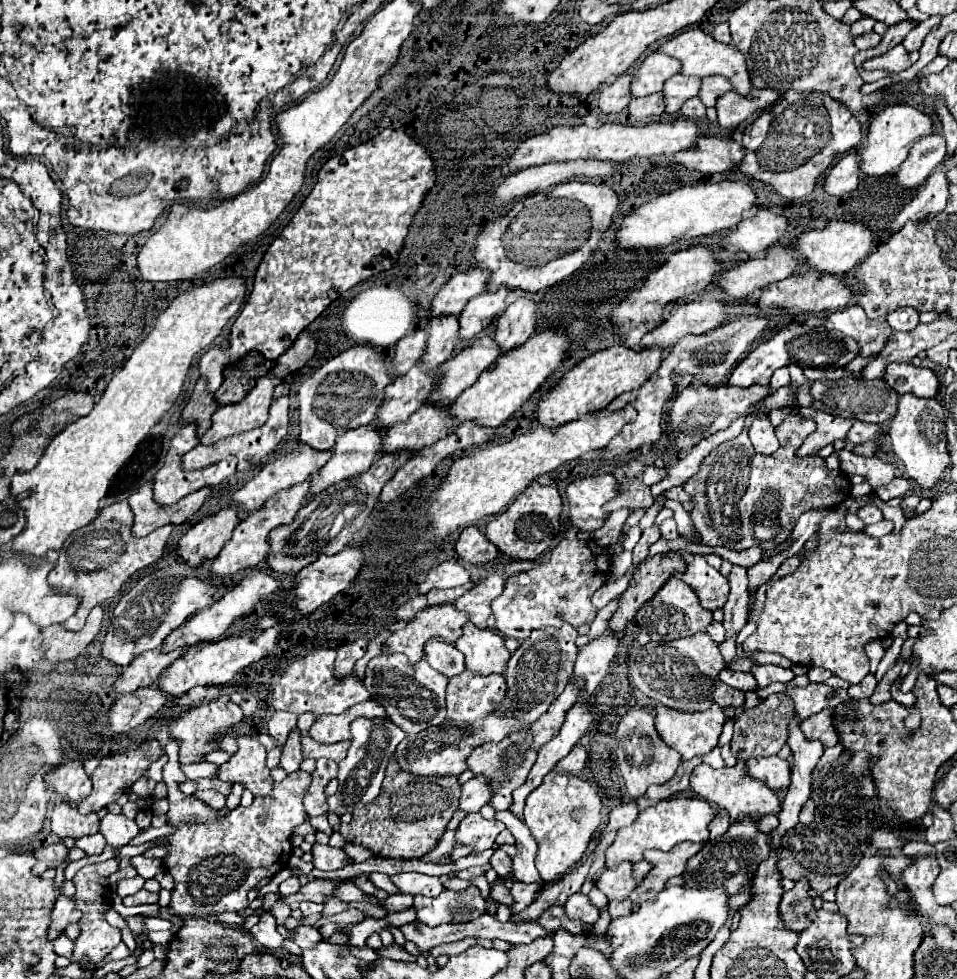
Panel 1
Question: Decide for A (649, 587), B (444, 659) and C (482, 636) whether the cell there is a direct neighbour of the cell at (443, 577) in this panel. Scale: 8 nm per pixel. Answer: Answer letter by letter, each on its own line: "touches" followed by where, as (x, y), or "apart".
A: apart
B: apart
C: apart

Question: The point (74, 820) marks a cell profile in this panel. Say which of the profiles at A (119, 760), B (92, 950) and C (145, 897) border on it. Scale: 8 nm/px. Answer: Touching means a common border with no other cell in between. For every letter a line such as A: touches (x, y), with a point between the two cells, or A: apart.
A: touches (84, 813)
B: apart
C: apart

